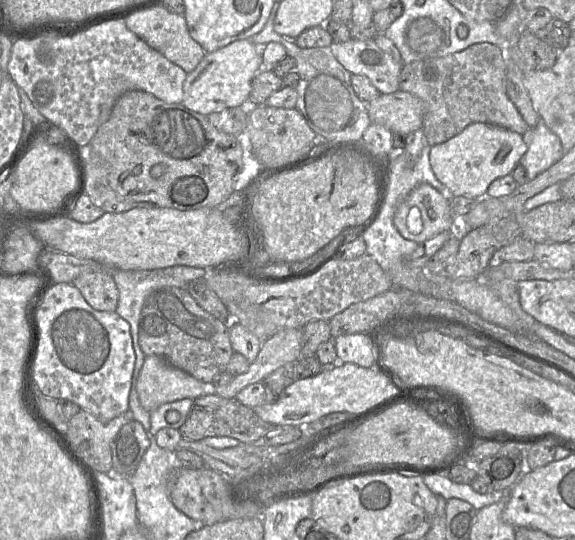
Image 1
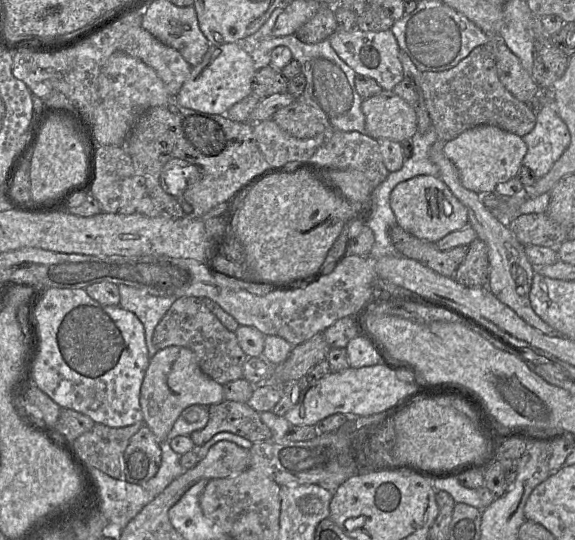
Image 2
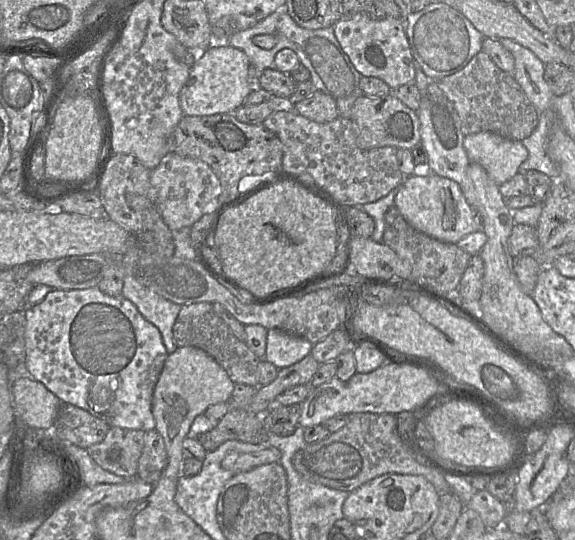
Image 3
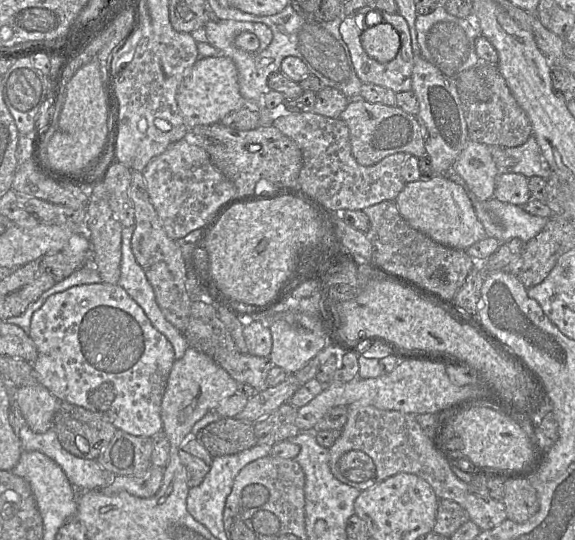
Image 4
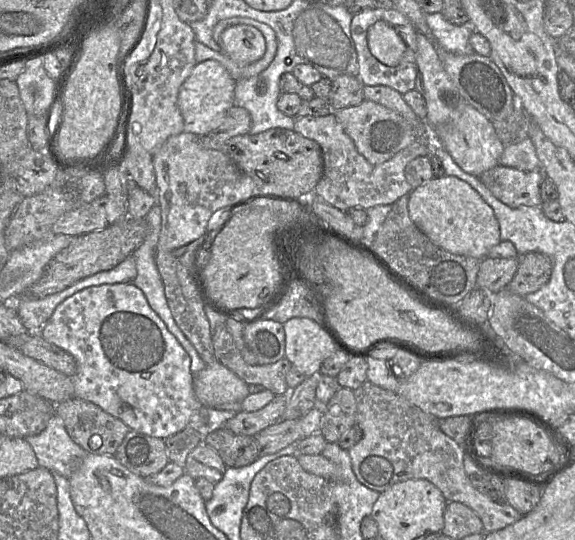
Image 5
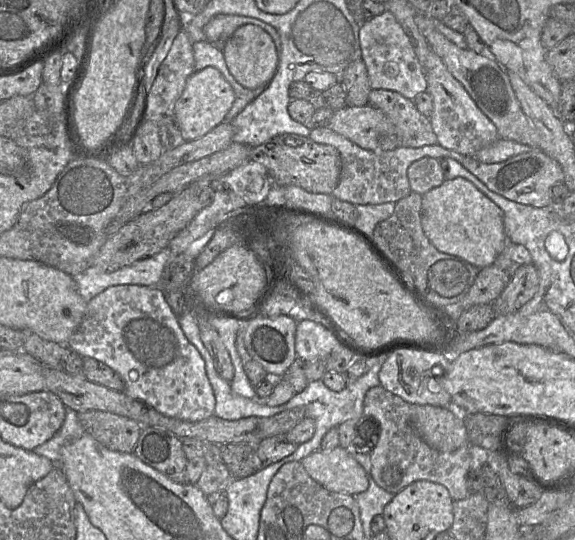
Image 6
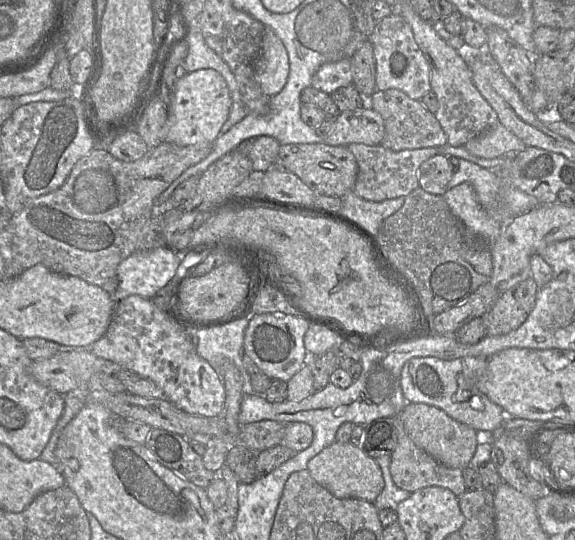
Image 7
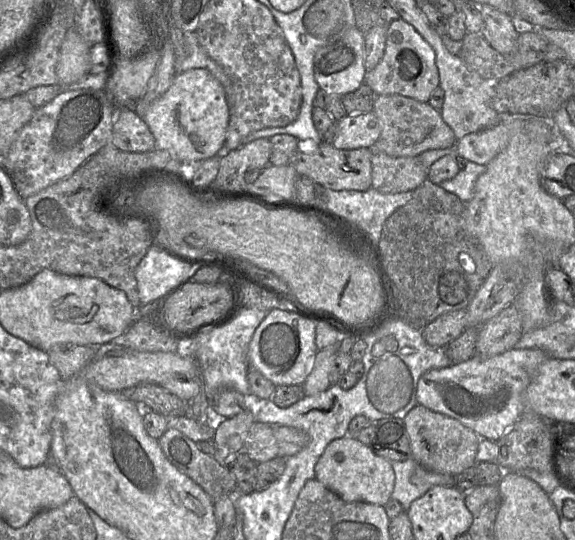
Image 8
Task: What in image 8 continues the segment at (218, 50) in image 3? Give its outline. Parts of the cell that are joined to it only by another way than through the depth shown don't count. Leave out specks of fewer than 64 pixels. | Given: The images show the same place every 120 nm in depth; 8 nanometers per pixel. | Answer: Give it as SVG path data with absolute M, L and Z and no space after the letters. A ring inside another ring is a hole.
M203 68L177 73L169 89L144 111L143 120L155 138L155 148L169 151L182 162L203 162L222 151L229 123L229 105L221 83Z

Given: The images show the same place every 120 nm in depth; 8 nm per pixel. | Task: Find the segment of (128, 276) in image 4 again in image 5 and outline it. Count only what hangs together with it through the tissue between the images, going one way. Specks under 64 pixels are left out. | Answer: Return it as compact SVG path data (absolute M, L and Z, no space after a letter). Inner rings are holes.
M155 204L148 214L145 217L146 223L148 225L148 234L144 240L144 242L133 252L132 257L135 260L137 274L132 283L138 287L145 295L148 304L152 308L152 310L163 320L167 329L176 337L178 342L190 356L191 364L190 369L193 374L202 370L207 363L201 358L198 354L194 346L190 343L190 341L185 337L182 331L177 326L172 313L167 304L167 300L164 293L164 286L158 272L158 269L155 264L155 249L158 245L159 233L161 227L161 211L158 204Z

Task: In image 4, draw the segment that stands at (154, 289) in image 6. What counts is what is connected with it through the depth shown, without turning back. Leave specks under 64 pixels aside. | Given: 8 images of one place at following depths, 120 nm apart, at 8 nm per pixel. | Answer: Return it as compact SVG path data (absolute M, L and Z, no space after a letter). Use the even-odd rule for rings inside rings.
M102 282L82 284L49 296L44 304L33 313L28 335L35 343L38 351L36 360L31 363L38 382L46 387L58 399L102 414L107 417L109 422L118 430L134 436L153 437L157 433L162 432L161 403L171 368L176 360L174 348L165 335L152 325L144 310L120 285L118 285L118 283L108 284Z

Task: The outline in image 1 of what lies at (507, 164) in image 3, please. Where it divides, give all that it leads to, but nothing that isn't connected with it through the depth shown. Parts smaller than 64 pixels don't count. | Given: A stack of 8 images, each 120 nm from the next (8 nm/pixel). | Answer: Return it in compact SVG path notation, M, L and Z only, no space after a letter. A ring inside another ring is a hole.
M473 123L446 142L433 145L429 162L436 178L452 196L475 199L483 197L495 179L511 174L527 149L526 140L516 132L492 124Z

